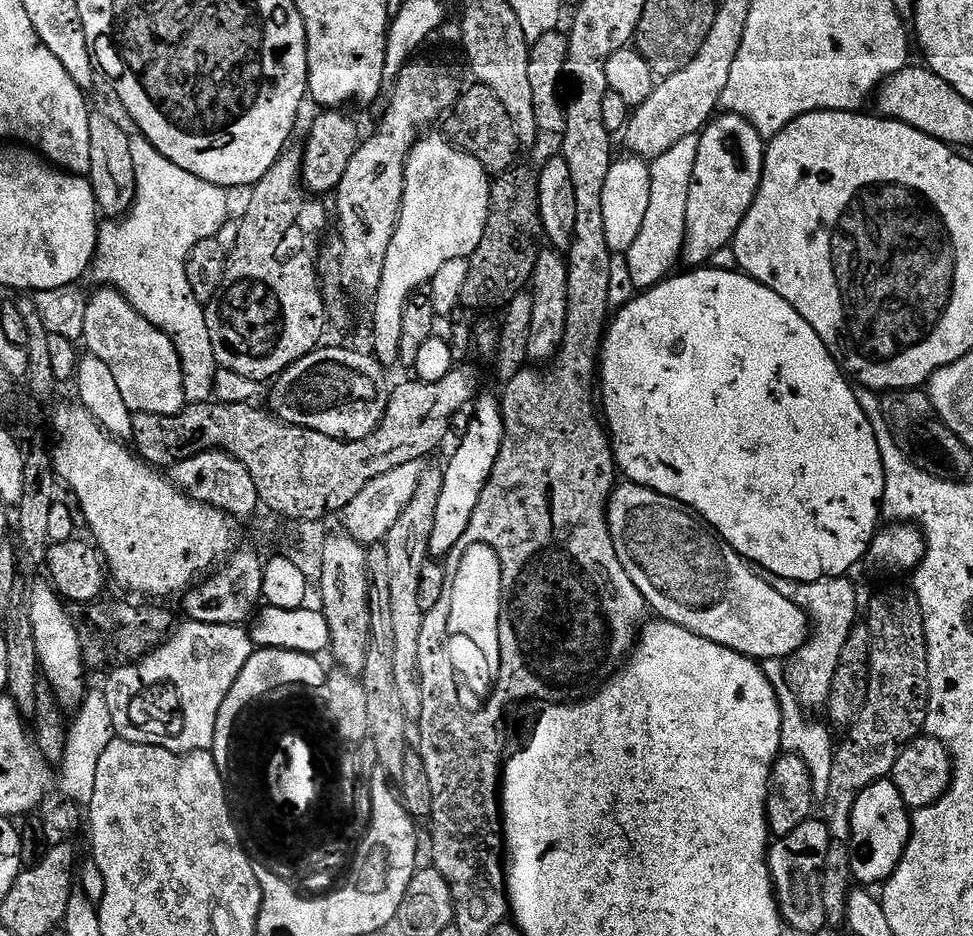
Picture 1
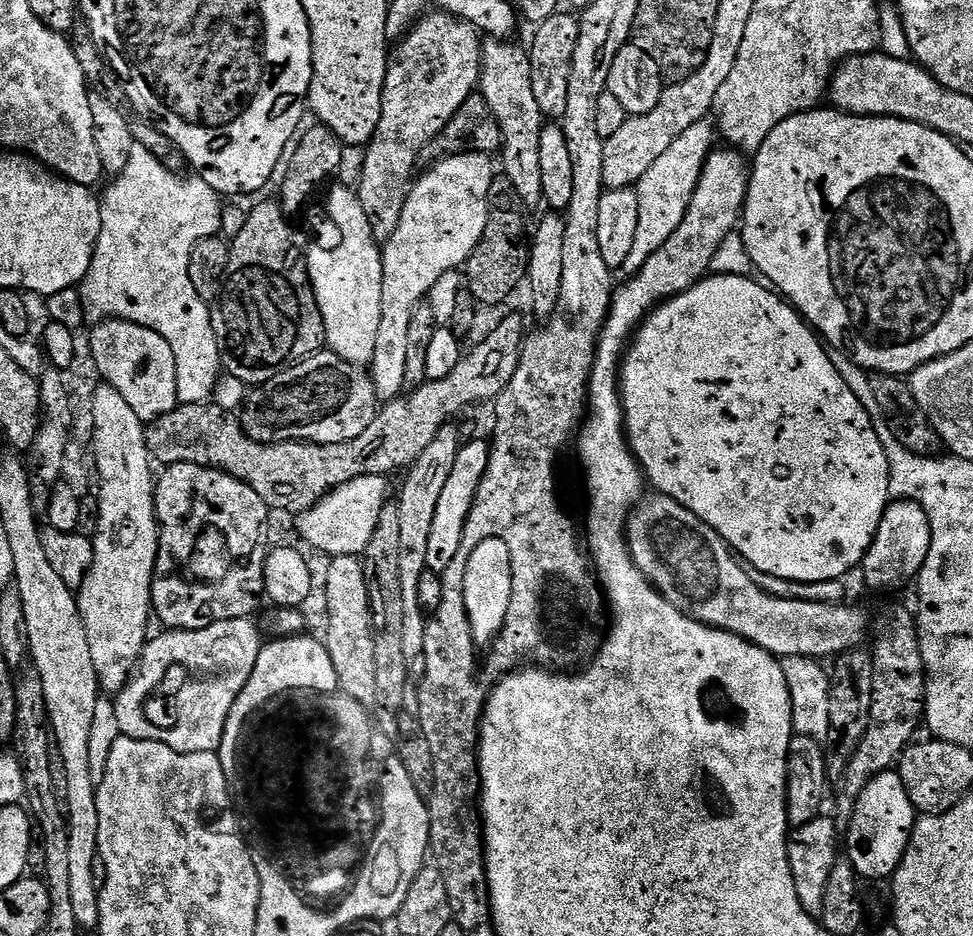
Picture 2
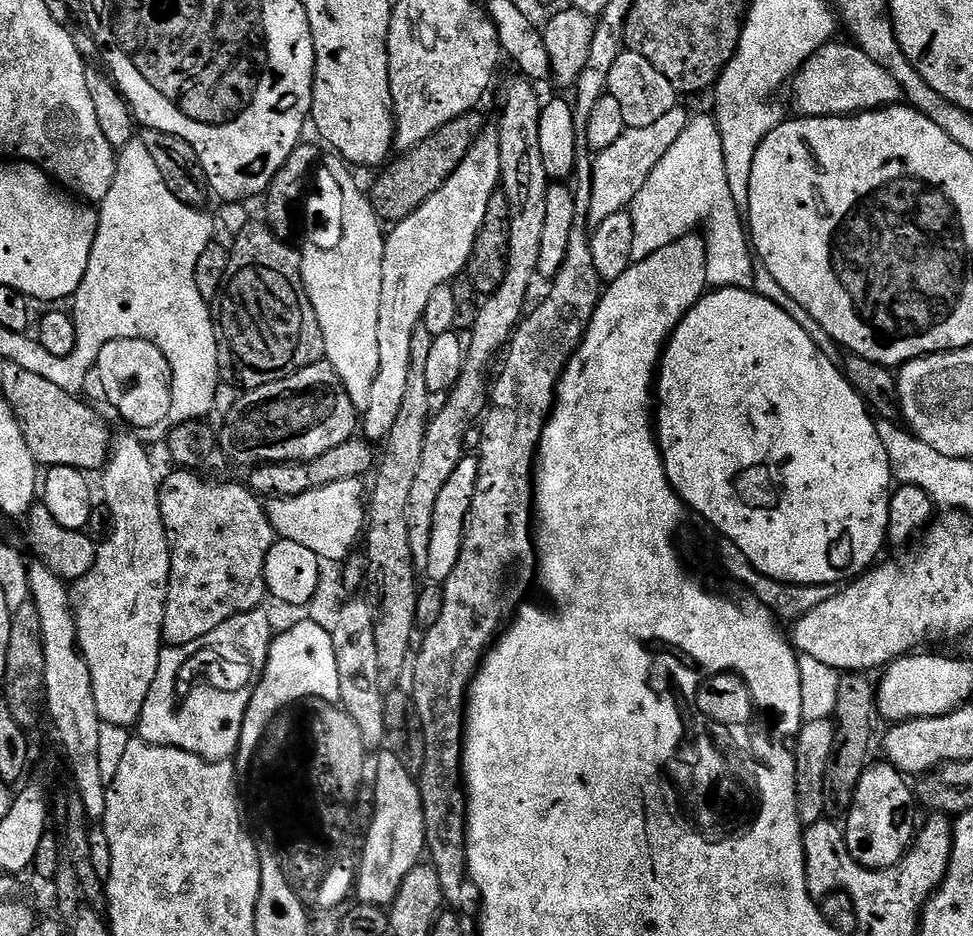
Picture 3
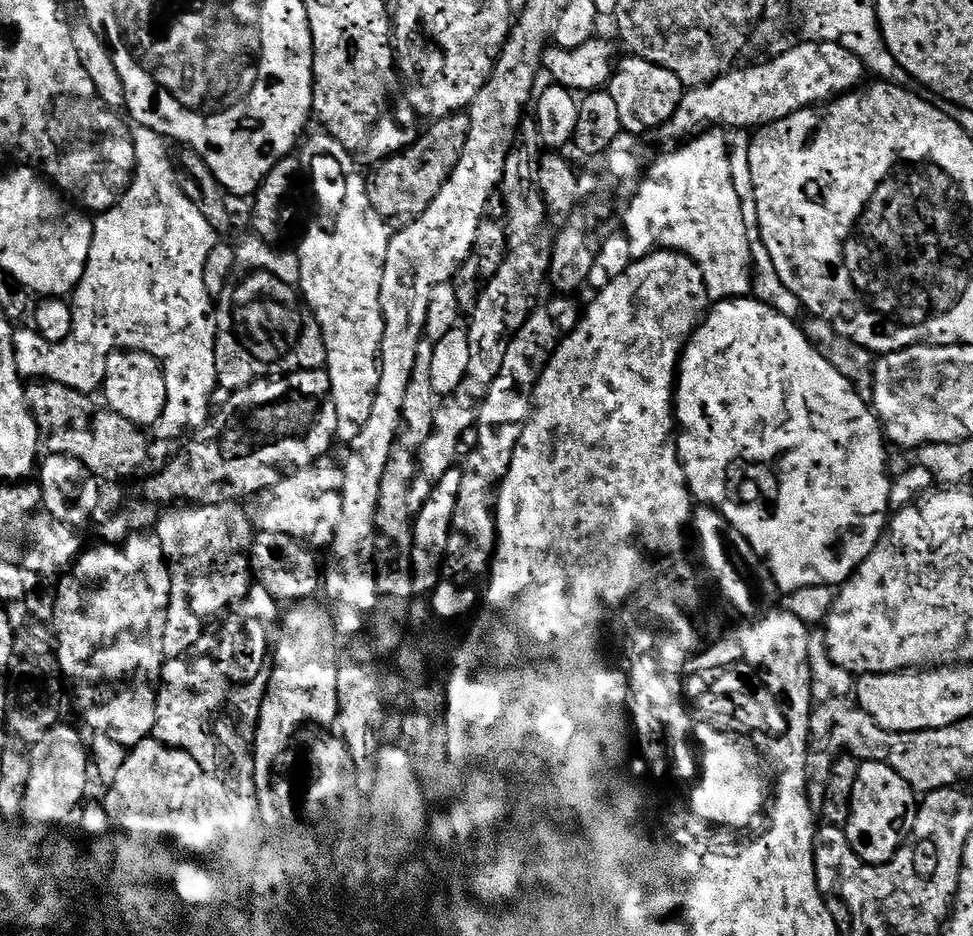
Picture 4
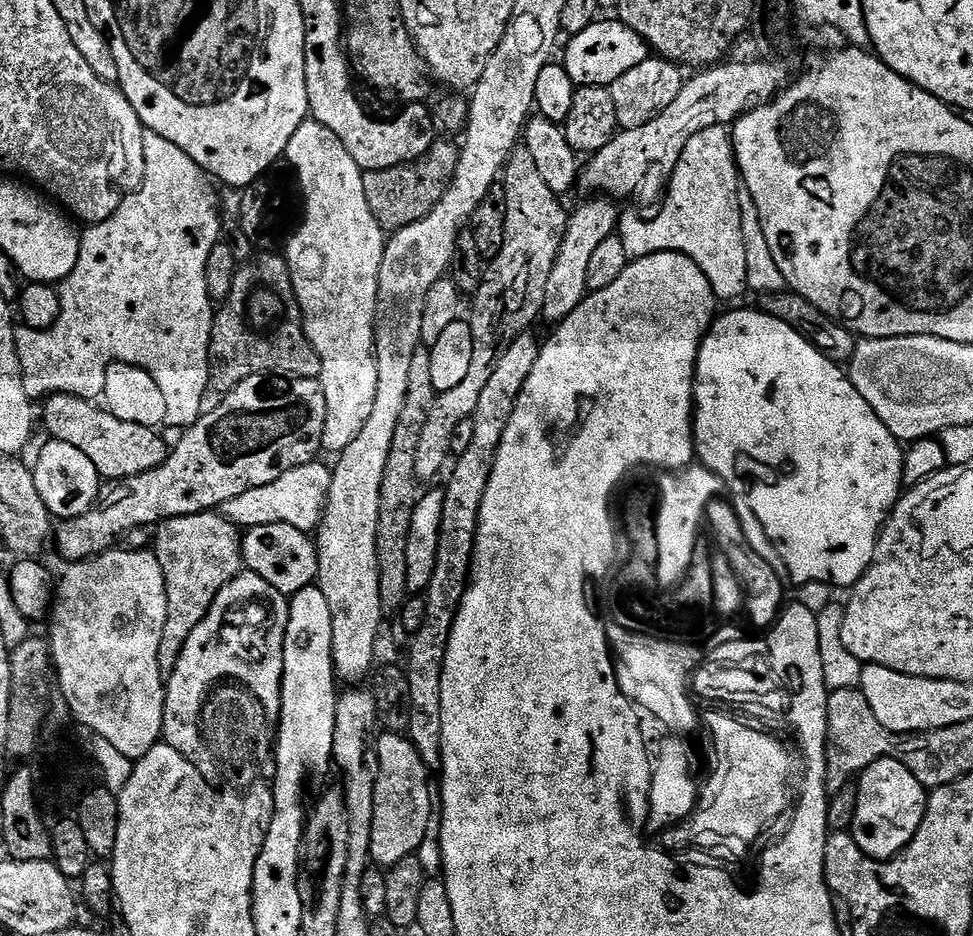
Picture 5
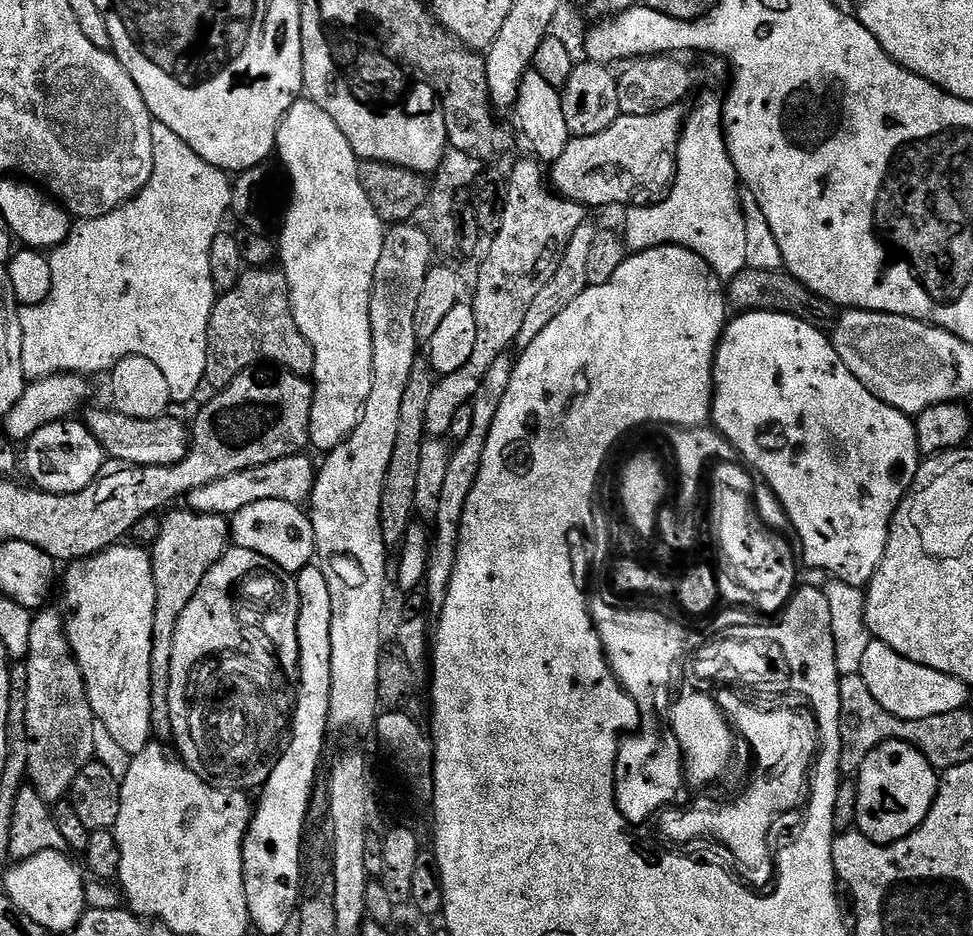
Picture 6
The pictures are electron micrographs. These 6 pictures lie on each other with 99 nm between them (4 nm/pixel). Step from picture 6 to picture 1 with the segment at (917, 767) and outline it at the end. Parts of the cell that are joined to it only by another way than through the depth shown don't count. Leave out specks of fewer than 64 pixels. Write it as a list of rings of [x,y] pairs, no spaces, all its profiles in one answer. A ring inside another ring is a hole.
[[[885,778],[874,782],[866,790],[858,794],[858,802],[854,802],[852,811],[852,843],[848,850],[852,879],[857,885],[872,886],[868,884],[883,885],[894,874],[898,862],[908,845],[908,835],[912,833],[912,816],[910,809],[905,804],[902,794],[892,785],[891,779]]]

